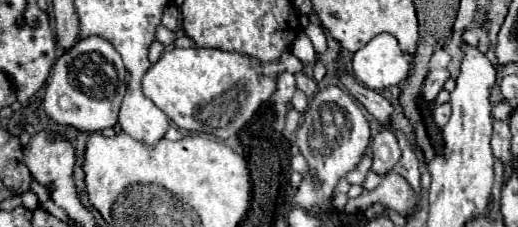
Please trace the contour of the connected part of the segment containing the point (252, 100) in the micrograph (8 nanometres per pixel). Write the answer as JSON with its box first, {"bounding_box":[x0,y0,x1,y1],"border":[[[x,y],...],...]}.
{"bounding_box":[143,48,303,140],"border":[[[167,48],[161,60],[145,74],[143,92],[179,128],[227,140],[247,124],[261,102],[273,96],[277,78],[285,70],[293,74],[303,70],[303,64],[289,50],[279,60],[261,62],[247,54],[227,50]]]}

